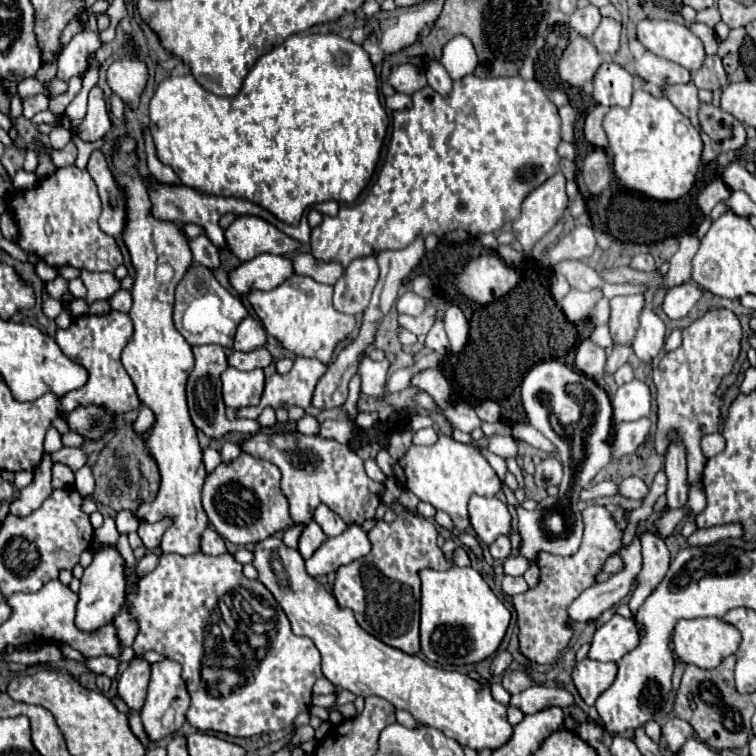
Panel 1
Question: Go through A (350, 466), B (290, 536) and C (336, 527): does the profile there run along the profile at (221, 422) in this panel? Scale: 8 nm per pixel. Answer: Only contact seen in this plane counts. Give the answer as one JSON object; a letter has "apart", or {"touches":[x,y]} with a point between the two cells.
{"A":{"touches":[253,433]},"B":"apart","C":"apart"}

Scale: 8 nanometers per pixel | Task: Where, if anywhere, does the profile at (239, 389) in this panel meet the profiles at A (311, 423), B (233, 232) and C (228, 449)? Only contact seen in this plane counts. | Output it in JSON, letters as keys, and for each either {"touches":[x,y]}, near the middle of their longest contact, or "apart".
{"A":"apart","B":"apart","C":"apart"}

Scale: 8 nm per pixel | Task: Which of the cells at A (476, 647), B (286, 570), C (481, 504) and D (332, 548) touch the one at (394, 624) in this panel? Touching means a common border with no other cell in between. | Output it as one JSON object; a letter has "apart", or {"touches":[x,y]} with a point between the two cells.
{"A":{"touches":[420,601]},"B":{"touches":[365,629]},"C":"apart","D":{"touches":[360,557]}}

